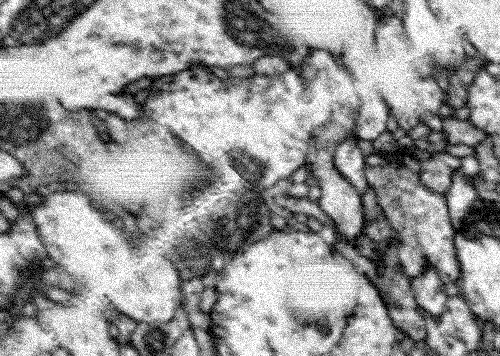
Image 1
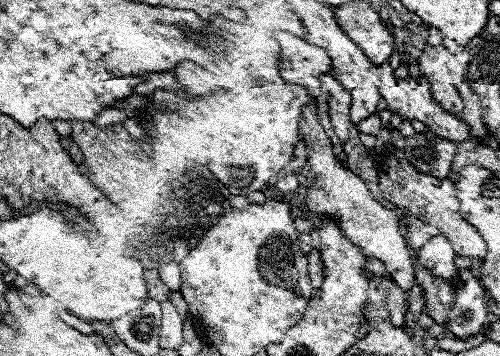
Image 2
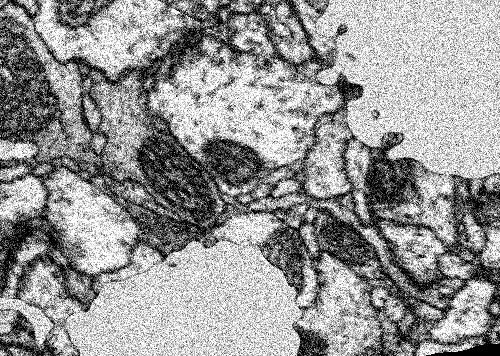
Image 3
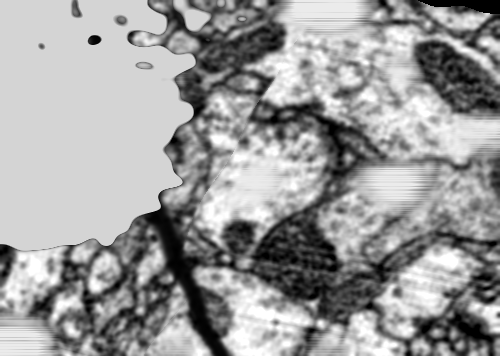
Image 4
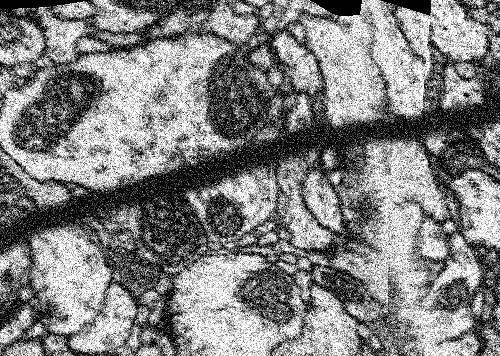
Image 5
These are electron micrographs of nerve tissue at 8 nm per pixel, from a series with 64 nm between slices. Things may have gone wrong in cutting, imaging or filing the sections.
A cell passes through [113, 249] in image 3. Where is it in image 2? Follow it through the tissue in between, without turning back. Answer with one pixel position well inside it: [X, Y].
[50, 257]

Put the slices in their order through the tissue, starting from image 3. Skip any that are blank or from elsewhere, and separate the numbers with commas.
3, 5, 1, 4, 2

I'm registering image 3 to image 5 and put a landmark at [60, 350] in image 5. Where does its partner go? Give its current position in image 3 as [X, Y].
[79, 289]

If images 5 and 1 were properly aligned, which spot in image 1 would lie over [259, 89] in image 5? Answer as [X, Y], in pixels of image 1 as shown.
[272, 27]

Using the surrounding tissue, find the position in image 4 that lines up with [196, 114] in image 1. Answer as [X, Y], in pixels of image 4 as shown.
[289, 167]

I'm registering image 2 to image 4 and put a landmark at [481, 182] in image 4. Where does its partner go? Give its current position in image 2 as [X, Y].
[9, 133]

